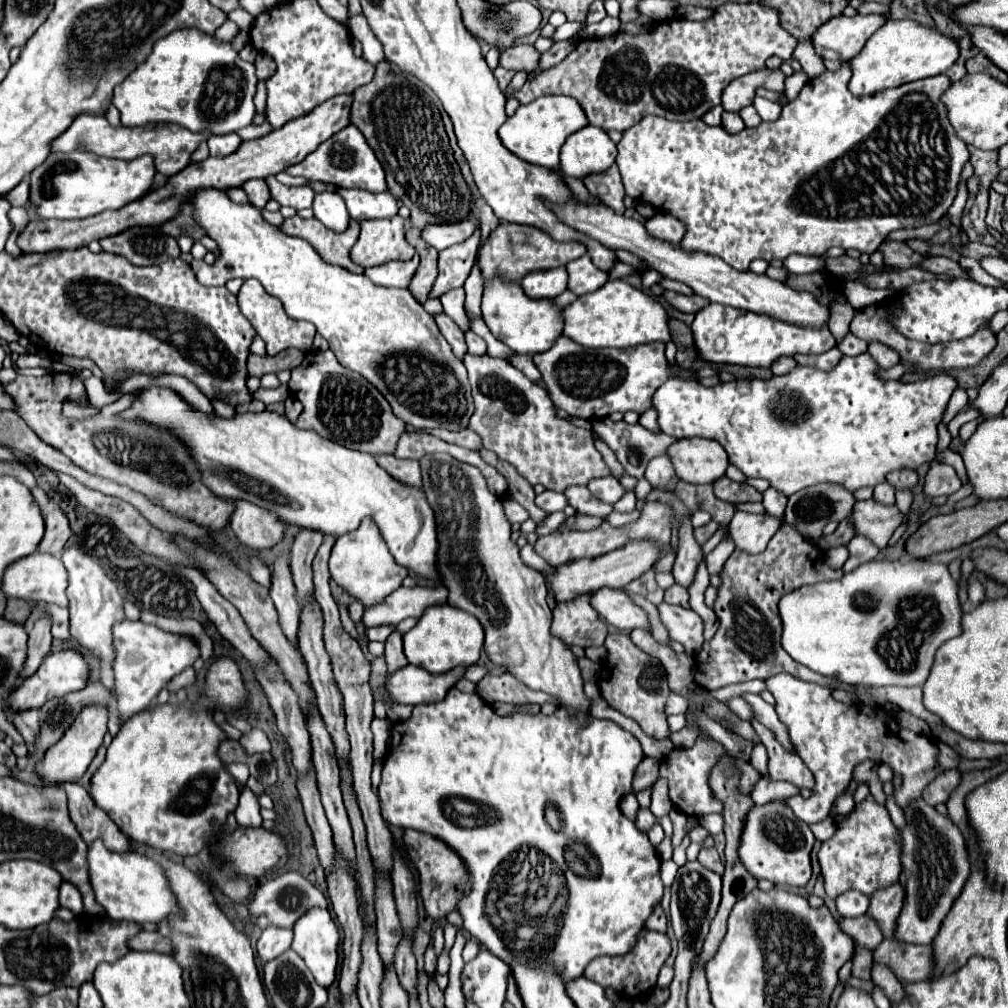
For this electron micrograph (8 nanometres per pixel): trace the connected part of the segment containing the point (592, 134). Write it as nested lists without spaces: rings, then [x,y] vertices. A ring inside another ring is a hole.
[[[593,125],[567,137],[561,147],[561,171],[567,177],[587,177],[593,173],[603,173],[615,165],[617,147],[609,135]]]

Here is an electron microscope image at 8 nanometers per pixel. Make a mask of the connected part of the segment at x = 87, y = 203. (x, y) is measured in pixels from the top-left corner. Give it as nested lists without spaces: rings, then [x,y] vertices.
[[[51,153],[29,177],[31,197],[41,219],[85,219],[107,209],[121,209],[149,193],[155,179],[155,161],[143,155],[133,161],[97,157],[93,153]]]

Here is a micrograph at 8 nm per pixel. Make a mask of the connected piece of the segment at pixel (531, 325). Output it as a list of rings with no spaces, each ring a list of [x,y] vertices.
[[[493,279],[485,285],[483,291],[483,303],[481,303],[483,319],[489,327],[489,331],[507,347],[511,347],[517,353],[543,353],[547,351],[553,341],[561,335],[563,319],[561,311],[553,305],[551,299],[529,299],[519,283],[507,283],[501,279]]]

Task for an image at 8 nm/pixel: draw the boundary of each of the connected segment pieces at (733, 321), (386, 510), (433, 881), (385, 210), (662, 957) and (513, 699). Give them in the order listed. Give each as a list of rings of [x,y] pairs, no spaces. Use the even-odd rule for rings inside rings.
[[[711,303],[695,315],[691,325],[695,347],[699,357],[709,363],[729,363],[743,367],[771,367],[779,357],[795,357],[795,355],[819,355],[835,347],[833,335],[827,327],[823,329],[801,329],[795,325],[787,325],[775,321],[767,315],[749,313],[743,309],[733,309],[725,305]],[[723,339],[723,349],[715,351],[715,343]]]
[[[145,387],[145,391],[125,411],[125,417],[143,417],[149,423],[173,429],[189,447],[203,473],[205,485],[209,485],[215,495],[225,499],[229,497],[251,501],[263,509],[273,511],[277,517],[291,525],[301,529],[317,529],[325,535],[351,533],[361,525],[365,517],[369,517],[379,527],[391,555],[401,567],[409,567],[415,575],[433,581],[435,585],[443,585],[441,573],[437,571],[439,545],[433,509],[429,507],[421,489],[411,489],[409,485],[401,485],[395,477],[389,477],[389,473],[377,465],[373,455],[351,451],[343,445],[319,437],[315,431],[301,431],[283,415],[267,409],[263,413],[237,413],[233,419],[219,419],[217,415],[207,417],[191,407],[191,403],[187,403],[179,393],[165,387]]]
[[[405,829],[401,841],[409,853],[411,863],[417,869],[419,893],[423,897],[423,905],[425,905],[427,915],[433,919],[443,919],[449,911],[455,909],[463,891],[469,889],[469,875],[467,875],[461,859],[443,841],[427,835],[427,833],[415,831],[415,829]]]
[[[339,189],[339,195],[345,199],[349,215],[363,221],[363,219],[385,219],[393,217],[399,211],[397,197],[393,193],[369,193],[365,189]]]
[[[643,929],[633,951],[629,951],[623,957],[597,957],[597,959],[593,959],[585,969],[585,977],[599,983],[605,989],[613,987],[615,991],[619,991],[619,995],[623,995],[627,999],[635,999],[641,993],[645,994],[649,989],[655,989],[659,969],[667,961],[669,953],[671,953],[671,939],[667,933]]]
[[[503,673],[503,675],[487,675],[477,683],[477,693],[487,701],[487,703],[513,703],[513,705],[525,705],[525,703],[545,703],[551,701],[553,697],[549,697],[549,693],[541,693],[541,691],[533,691],[527,685],[523,685],[521,681],[517,681],[511,673]]]

